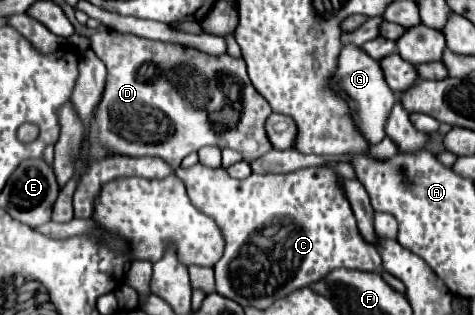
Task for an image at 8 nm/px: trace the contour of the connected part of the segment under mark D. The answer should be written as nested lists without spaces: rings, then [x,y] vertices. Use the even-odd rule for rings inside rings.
[[[105,26],[97,28],[89,40],[91,50],[105,62],[109,72],[103,100],[91,124],[91,156],[99,158],[111,152],[125,156],[159,156],[177,170],[187,154],[197,152],[203,146],[233,148],[247,162],[253,162],[273,150],[265,132],[265,120],[273,110],[269,108],[269,102],[253,88],[243,58],[233,58],[227,52],[213,56],[179,44],[153,42],[133,34],[121,34]]]

